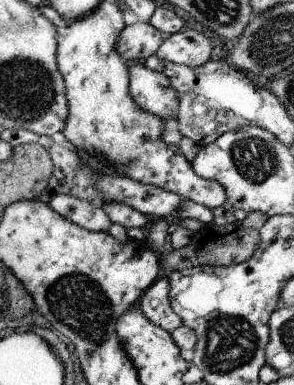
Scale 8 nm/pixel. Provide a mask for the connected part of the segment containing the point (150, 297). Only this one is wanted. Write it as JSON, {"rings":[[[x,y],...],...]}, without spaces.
{"rings":[[[160,277],[143,293],[142,300],[139,301],[139,307],[155,325],[162,326],[164,330],[171,333],[174,329],[177,329],[183,321],[181,321],[179,315],[177,315],[171,307],[169,290],[170,285],[168,278]]]}

